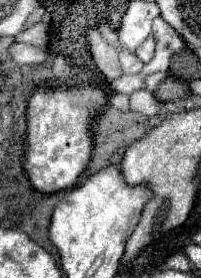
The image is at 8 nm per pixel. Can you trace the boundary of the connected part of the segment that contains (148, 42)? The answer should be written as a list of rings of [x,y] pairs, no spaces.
[[[148,35],[148,37],[144,39],[144,43],[142,43],[142,45],[138,47],[138,51],[136,51],[136,55],[140,57],[142,63],[148,63],[148,61],[154,57],[154,47],[156,47],[156,41],[154,41],[152,35]]]

